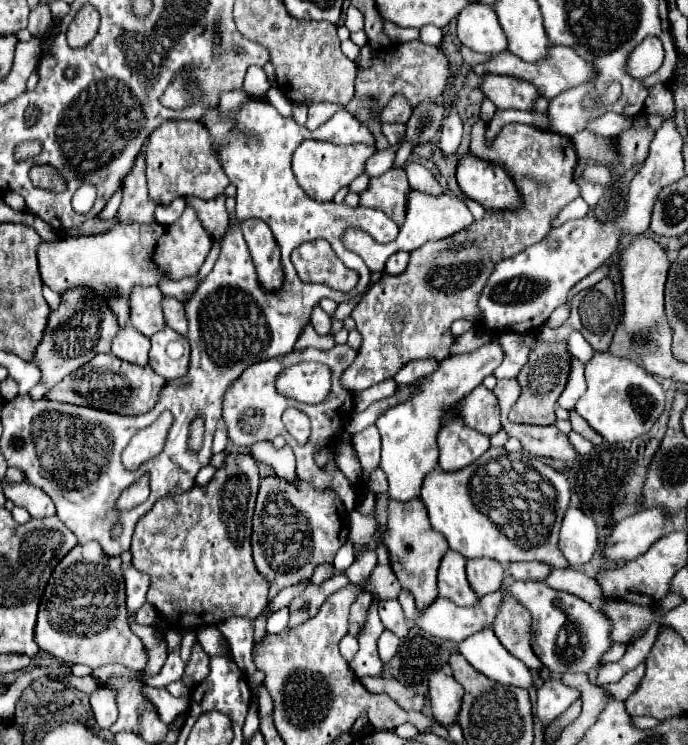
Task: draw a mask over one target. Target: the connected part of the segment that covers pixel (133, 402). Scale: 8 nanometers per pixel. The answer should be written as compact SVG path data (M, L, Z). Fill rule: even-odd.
M110 354L96 356L86 366L80 366L76 372L66 376L62 382L70 382L70 386L78 386L78 406L106 410L122 416L138 416L150 412L156 406L160 390L166 384L166 380L154 374L150 366L140 368L136 364L124 364L122 360L116 360L116 356Z

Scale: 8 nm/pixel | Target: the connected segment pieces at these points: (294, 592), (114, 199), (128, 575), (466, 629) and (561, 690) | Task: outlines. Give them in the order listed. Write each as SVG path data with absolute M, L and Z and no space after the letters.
M304 580L294 586L290 586L281 590L279 594L268 603L266 608L268 610L267 615L270 616L275 611L288 606L294 596L297 596L304 591L306 582L307 580Z
M119 188L108 200L105 208L99 213L101 219L112 219L121 204L122 200L122 188Z
M130 566L124 572L124 580L126 580L128 612L134 614L146 602L146 592L150 588L150 576L146 572L138 572L134 566Z
M402 590L400 596L398 596L398 602L402 604L404 608L404 614L406 618L416 624L418 628L424 628L426 632L432 632L432 636L440 636L444 640L452 640L452 642L462 642L466 640L468 636L472 636L474 632L480 632L484 626L492 628L494 626L494 614L498 612L500 604L502 604L502 592L494 592L494 594L488 594L484 598L480 598L474 606L456 606L452 604L450 600L444 600L444 598L436 598L436 602L426 608L424 612L416 612L416 606L414 606L414 596L408 592L408 590Z
M546 680L542 688L538 688L536 700L536 718L542 726L548 726L558 714L562 714L576 698L580 696L578 690L564 686L560 680Z

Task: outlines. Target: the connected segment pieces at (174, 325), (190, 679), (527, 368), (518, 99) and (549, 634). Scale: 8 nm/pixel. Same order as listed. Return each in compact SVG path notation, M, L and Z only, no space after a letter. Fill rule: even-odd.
M164 298L164 316L166 316L166 324L172 330L176 330L178 334L186 336L188 318L186 318L186 310L184 310L182 302L178 302L176 298Z
M196 644L194 650L192 650L192 656L190 656L190 662L188 662L186 670L184 670L182 680L188 686L196 686L196 684L200 684L208 676L208 672L210 672L210 658L202 650L202 646Z
M538 338L536 346L530 350L528 362L522 366L516 378L518 384L524 388L520 392L518 402L510 410L510 420L520 422L520 424L542 424L542 426L554 424L556 422L554 404L568 382L570 362L572 362L572 356L568 352L566 342L544 342L542 338Z
M496 74L484 76L482 90L486 98L490 98L498 108L516 108L530 112L534 108L534 102L540 98L540 92L532 84Z
M512 582L508 586L508 594L514 596L534 620L532 632L532 650L542 660L542 664L550 672L584 672L588 674L602 658L604 652L612 648L612 622L610 618L588 604L586 600L550 588L546 582Z

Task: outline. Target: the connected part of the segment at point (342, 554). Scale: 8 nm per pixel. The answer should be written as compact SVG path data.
M346 542L346 544L338 550L338 554L336 554L336 558L334 558L334 566L336 566L338 572L344 572L352 562L354 562L354 548L352 548L350 542Z

